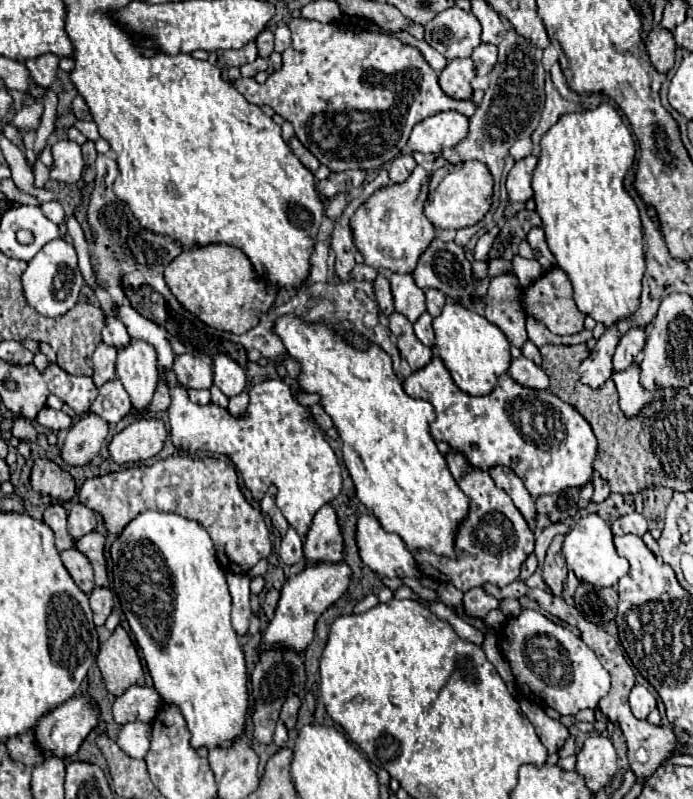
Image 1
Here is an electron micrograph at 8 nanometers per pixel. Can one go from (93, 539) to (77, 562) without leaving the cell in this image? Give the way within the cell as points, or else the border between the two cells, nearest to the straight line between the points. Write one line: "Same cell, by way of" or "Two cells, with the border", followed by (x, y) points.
Two cells, with the border (75, 547), (82, 554), (85, 554), (92, 563), (95, 587)

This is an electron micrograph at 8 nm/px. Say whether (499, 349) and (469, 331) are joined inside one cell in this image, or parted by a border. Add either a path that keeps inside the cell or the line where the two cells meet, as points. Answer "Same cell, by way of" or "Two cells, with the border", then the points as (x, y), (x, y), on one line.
Same cell, by way of (483, 341)

